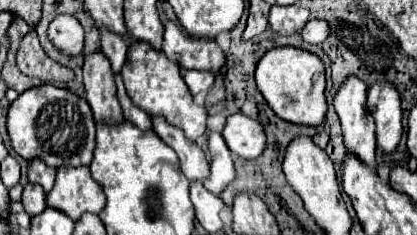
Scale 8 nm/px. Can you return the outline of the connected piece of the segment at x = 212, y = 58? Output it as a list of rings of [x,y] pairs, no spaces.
[[[165,22],[165,36],[163,36],[163,52],[179,62],[181,68],[195,68],[195,70],[213,70],[219,74],[225,54],[217,46],[215,40],[209,38],[193,38],[185,34],[175,22]]]

